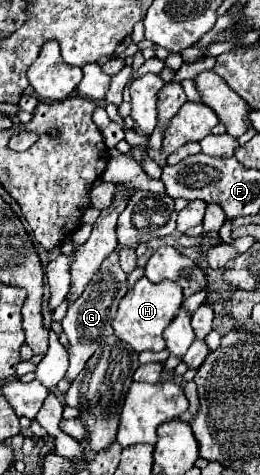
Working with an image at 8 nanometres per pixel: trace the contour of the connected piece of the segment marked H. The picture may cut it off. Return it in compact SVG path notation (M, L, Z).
M142 277L140 281L136 281L134 289L130 289L122 297L118 305L118 313L112 321L114 335L120 341L126 341L128 345L132 345L132 349L138 353L140 351L162 351L166 347L162 333L174 319L174 313L178 313L180 305L182 305L182 289L178 289L174 281L152 283L146 277Z

